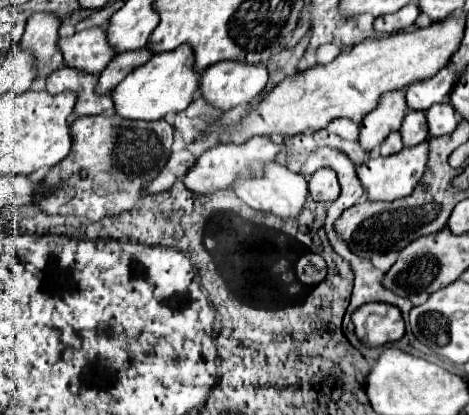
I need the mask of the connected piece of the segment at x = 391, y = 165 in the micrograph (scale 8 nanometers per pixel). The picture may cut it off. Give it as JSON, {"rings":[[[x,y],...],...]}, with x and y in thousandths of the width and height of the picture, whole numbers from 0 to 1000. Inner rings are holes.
{"rings":[[[904,337],[900,347],[878,352],[878,357],[857,357],[840,376],[789,381],[772,400],[763,400],[763,429],[785,463],[785,482],[836,487],[844,477],[870,472],[883,458],[883,448],[896,439],[896,429],[908,410],[908,395],[913,395],[913,337]]]}

